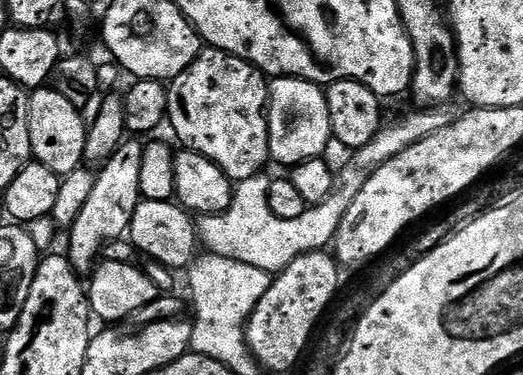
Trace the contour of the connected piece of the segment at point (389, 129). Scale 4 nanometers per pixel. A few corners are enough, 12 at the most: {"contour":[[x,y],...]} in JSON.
{"contour":[[429,107],[352,150],[299,219],[279,219],[257,177],[227,211],[196,218],[208,252],[272,275],[332,246],[383,163],[456,121]]}

